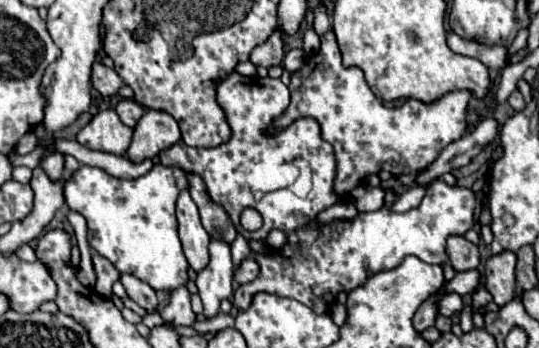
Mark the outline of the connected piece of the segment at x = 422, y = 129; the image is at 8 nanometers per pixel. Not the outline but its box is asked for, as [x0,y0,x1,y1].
[270,28,470,198]

